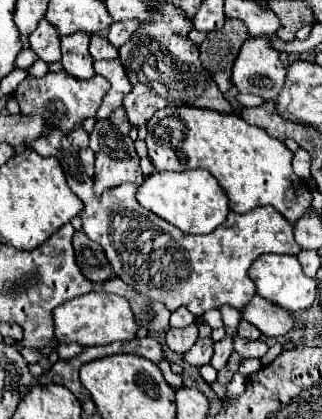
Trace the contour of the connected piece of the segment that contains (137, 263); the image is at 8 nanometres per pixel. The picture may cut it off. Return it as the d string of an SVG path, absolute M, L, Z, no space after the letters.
M47 131L29 149L59 159L71 191L85 205L81 213L83 231L91 241L103 247L113 273L133 285L139 293L153 301L161 301L169 311L185 305L193 315L203 315L225 303L241 311L255 295L255 285L247 275L249 265L265 253L295 255L299 251L299 245L293 239L293 227L275 209L257 207L243 215L231 211L227 221L215 231L207 235L185 235L137 203L137 183L107 189L97 197L93 191L93 177L87 177L81 169L79 155L67 143L63 131Z

